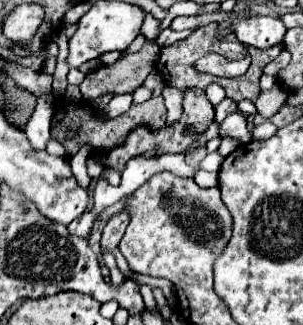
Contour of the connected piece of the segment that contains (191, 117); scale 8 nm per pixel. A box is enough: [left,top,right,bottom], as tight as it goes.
[102,87,214,171]

